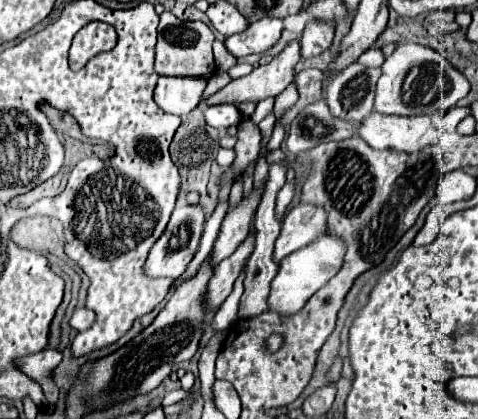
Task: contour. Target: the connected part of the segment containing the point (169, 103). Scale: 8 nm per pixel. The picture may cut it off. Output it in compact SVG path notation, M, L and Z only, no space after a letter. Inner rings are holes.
M159 76L155 102L165 112L183 116L199 104L205 86L207 80L199 80L197 76Z

